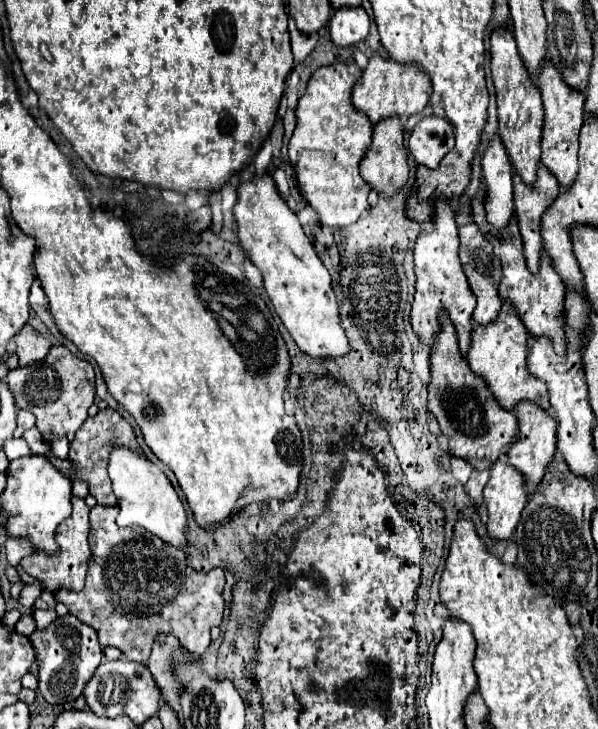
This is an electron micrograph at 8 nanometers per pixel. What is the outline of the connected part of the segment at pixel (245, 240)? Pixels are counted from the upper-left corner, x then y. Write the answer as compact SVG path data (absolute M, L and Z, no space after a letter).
M269 174L251 178L239 186L235 218L241 248L261 270L275 312L297 346L313 358L339 358L349 354L351 346L339 320L339 304L331 286L331 276L315 254L297 216L279 196Z

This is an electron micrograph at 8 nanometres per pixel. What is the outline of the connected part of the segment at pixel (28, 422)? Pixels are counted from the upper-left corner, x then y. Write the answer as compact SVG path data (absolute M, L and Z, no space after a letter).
M19 410L19 414L17 414L17 430L15 430L15 436L21 438L23 432L29 430L29 428L33 428L33 426L35 426L35 416L31 416L31 412L27 412L27 410Z

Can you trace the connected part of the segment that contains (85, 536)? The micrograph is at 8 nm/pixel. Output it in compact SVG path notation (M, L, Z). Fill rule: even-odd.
M73 496L73 514L63 520L57 526L55 532L55 542L59 544L59 550L55 556L27 556L21 560L21 566L25 568L25 572L33 578L37 578L43 586L43 590L55 592L59 588L69 588L69 590L83 590L85 584L85 572L87 572L87 564L91 558L91 548L89 548L89 508L83 502L83 498Z

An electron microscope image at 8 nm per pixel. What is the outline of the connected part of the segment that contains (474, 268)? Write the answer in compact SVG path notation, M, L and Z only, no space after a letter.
M475 224L461 226L459 228L459 240L461 240L461 248L459 248L461 264L463 264L465 276L469 280L469 286L477 298L477 308L473 312L473 320L477 324L491 324L501 310L501 298L497 294L497 286L501 280L501 262L493 254L493 246L483 238L483 234L479 232L479 228Z

